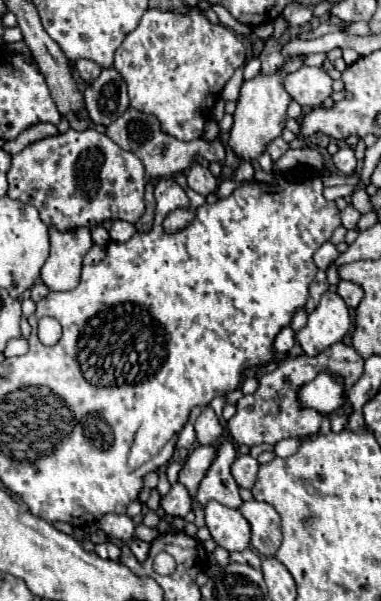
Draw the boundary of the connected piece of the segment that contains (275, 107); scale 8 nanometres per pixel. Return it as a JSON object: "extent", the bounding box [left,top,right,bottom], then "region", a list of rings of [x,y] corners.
{"extent":[228,56,302,162],"region":[[[296,56],[292,62],[288,62],[280,70],[276,70],[274,74],[260,74],[256,78],[244,82],[240,98],[238,98],[236,112],[234,112],[234,126],[232,126],[230,138],[228,138],[228,146],[244,162],[254,162],[260,154],[266,152],[268,144],[282,134],[286,118],[288,118],[286,106],[292,102],[292,98],[282,88],[282,78],[284,78],[284,74],[294,72],[300,66],[302,66],[302,56]]]}

